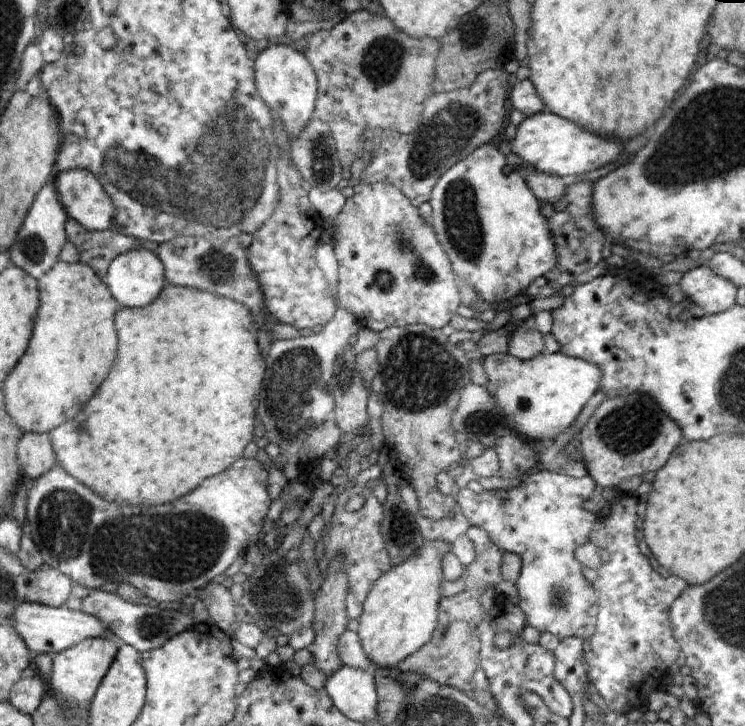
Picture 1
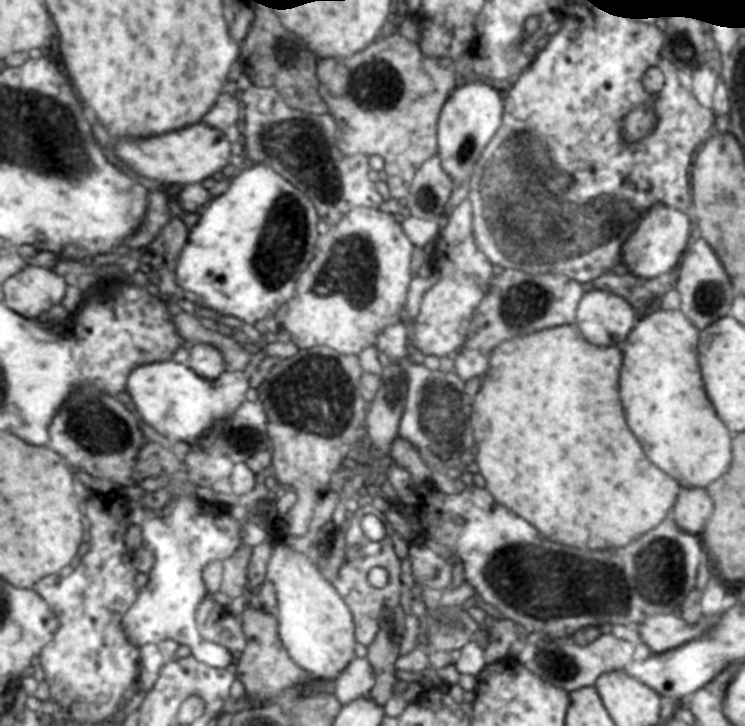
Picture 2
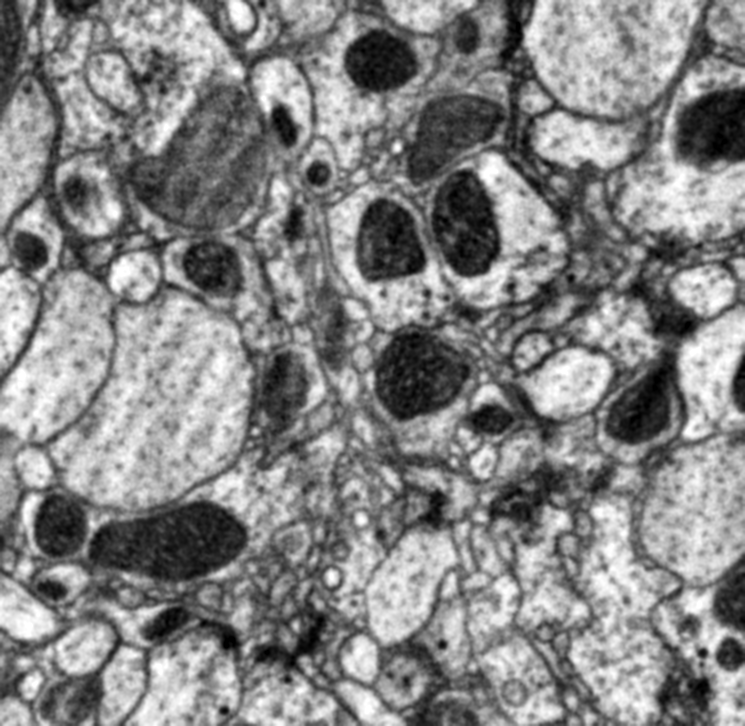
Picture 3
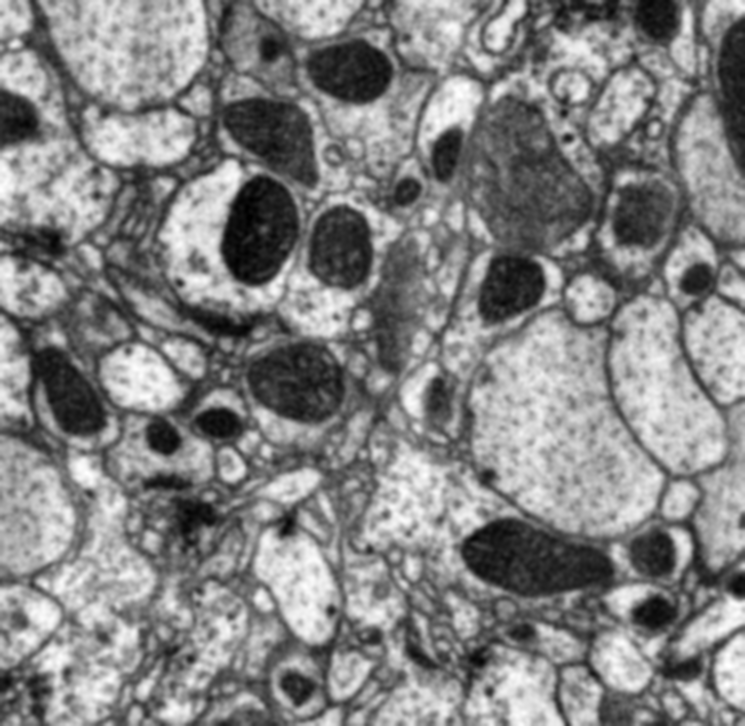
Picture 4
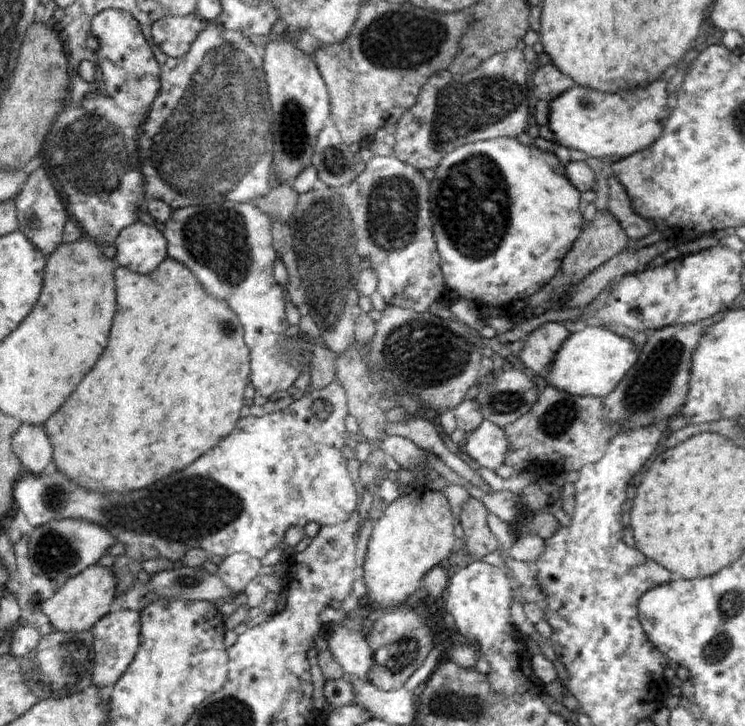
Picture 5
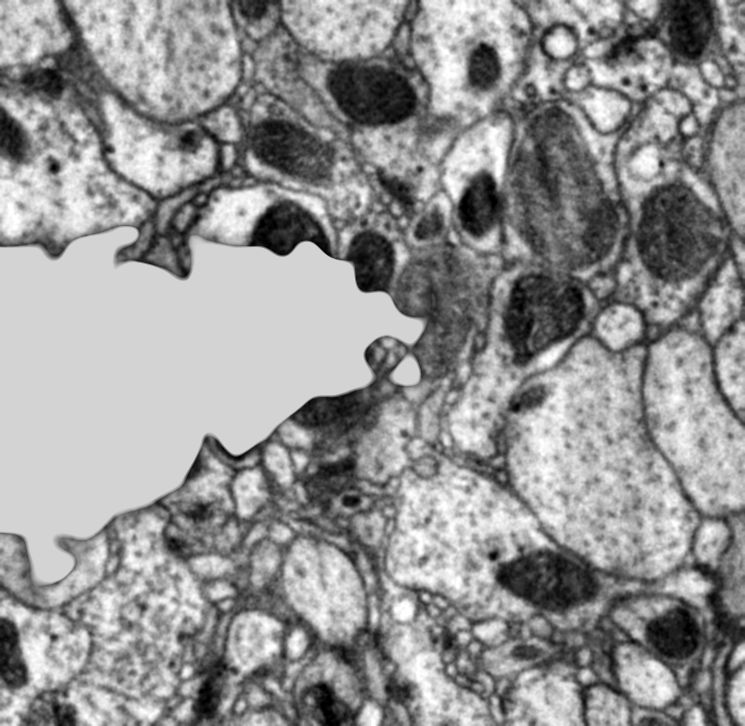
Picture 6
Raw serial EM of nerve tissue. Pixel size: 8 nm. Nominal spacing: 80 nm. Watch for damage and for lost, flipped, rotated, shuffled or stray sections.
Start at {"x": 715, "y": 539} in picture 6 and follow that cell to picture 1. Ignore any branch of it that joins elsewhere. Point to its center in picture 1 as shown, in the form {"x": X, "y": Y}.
{"x": 75, "y": 344}

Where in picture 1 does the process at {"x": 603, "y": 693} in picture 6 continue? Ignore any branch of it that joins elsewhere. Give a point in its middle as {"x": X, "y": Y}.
{"x": 120, "y": 698}

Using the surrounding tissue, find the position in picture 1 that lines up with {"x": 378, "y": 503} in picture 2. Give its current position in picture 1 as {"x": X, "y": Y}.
{"x": 347, "y": 477}

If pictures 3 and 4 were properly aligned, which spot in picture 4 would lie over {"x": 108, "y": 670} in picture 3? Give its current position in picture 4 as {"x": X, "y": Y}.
{"x": 597, "y": 693}

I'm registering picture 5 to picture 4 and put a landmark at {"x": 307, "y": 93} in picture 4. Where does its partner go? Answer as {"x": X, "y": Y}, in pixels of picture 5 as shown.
{"x": 439, "y": 66}

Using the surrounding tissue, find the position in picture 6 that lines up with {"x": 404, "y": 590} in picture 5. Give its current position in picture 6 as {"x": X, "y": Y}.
{"x": 326, "y": 644}

